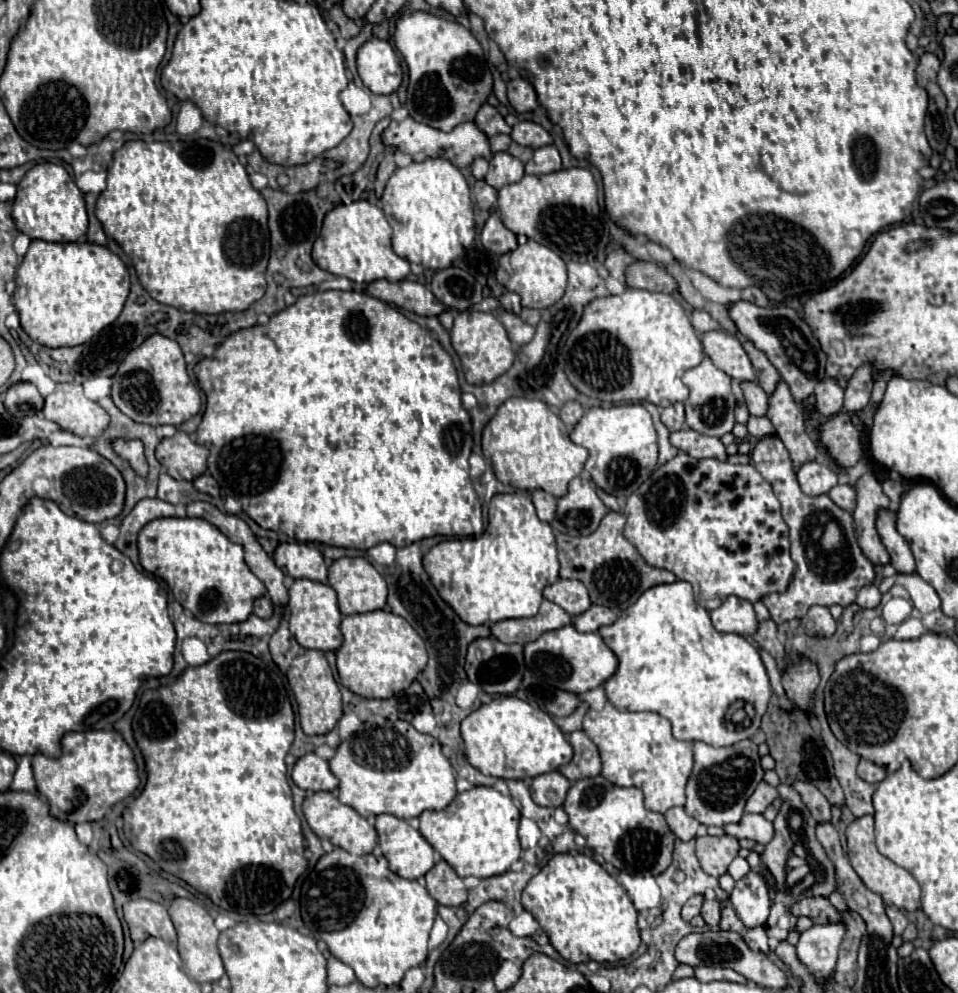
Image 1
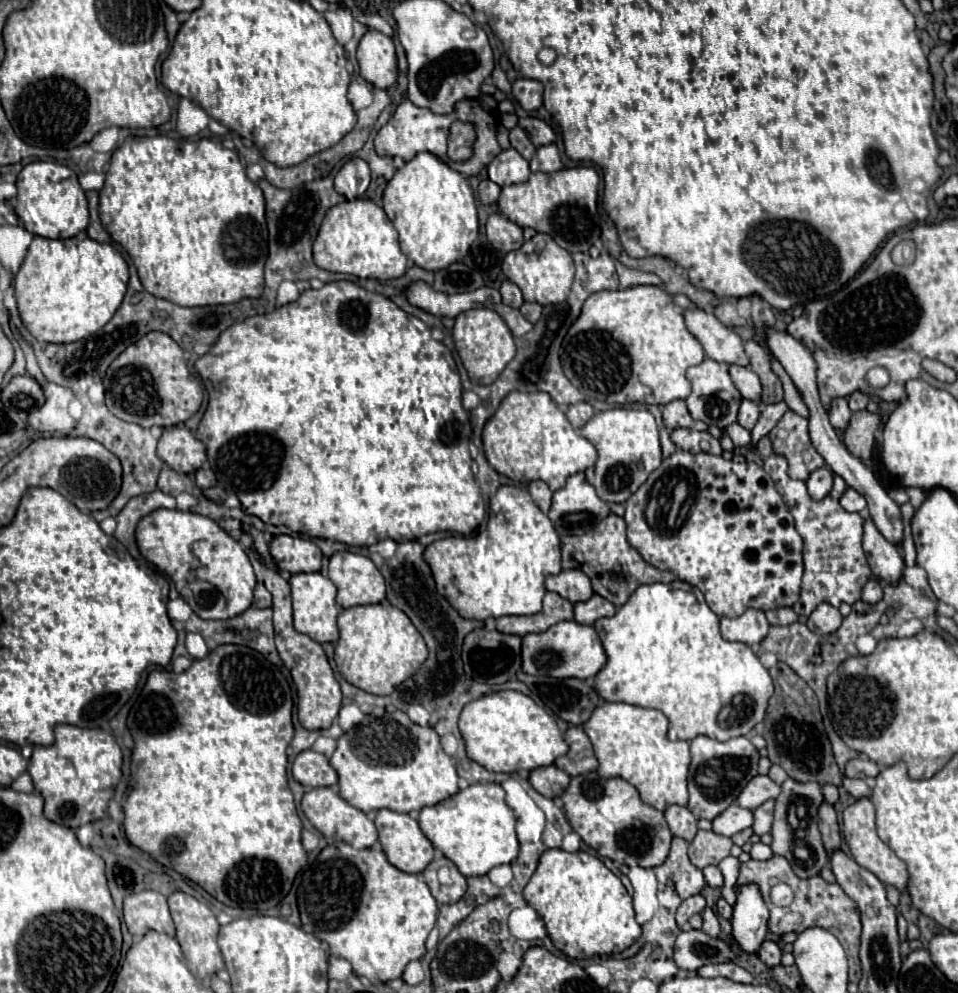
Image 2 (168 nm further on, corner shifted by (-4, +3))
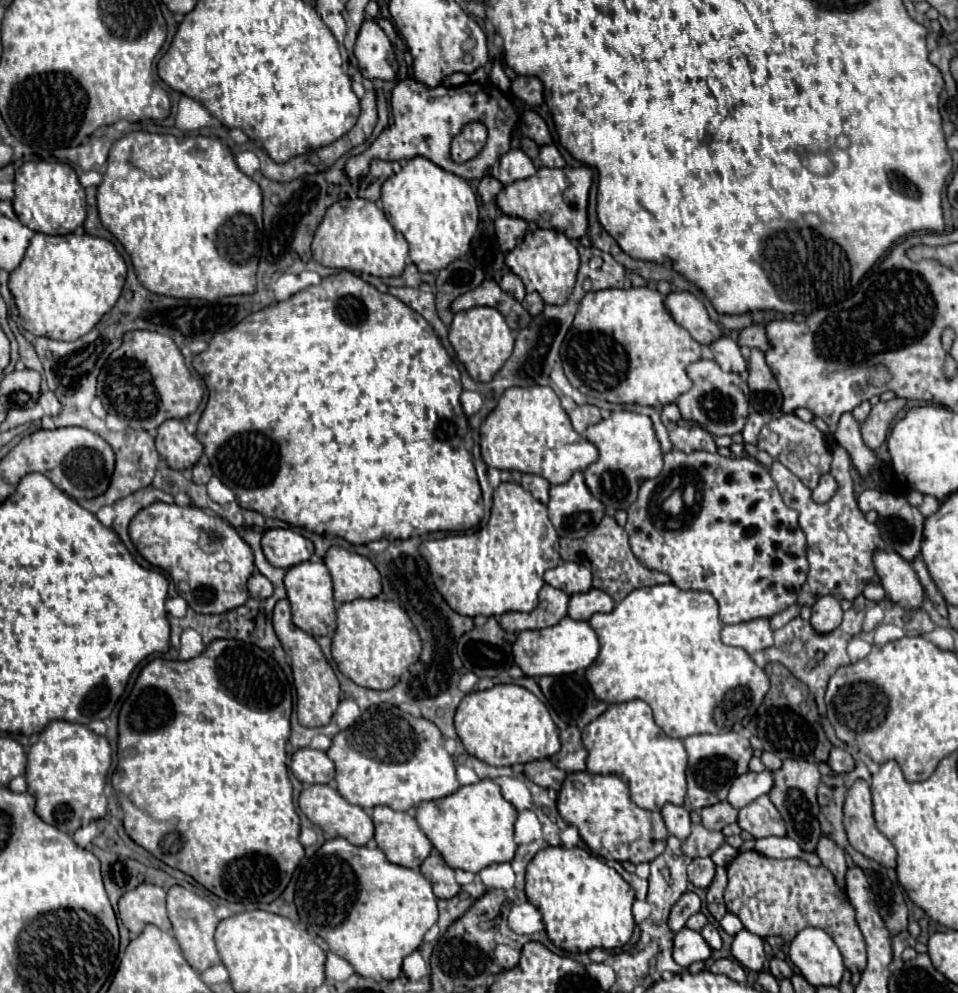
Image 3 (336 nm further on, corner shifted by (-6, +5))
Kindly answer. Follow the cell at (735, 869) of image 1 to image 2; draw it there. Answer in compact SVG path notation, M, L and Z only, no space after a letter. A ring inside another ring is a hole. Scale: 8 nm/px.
M733 855L725 857L725 859L719 863L719 869L721 869L723 879L725 879L725 883L723 883L723 887L721 887L723 893L731 893L735 881L737 881L737 875L739 875L739 865L741 865L739 859L733 857Z

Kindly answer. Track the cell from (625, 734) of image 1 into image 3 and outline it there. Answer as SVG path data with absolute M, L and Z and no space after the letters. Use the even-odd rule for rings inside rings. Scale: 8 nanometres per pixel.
M645 701L613 703L603 715L583 729L583 743L589 753L587 771L601 775L617 775L627 783L631 801L649 811L661 811L665 803L683 805L687 781L687 751L683 741L667 737L653 719L653 711Z

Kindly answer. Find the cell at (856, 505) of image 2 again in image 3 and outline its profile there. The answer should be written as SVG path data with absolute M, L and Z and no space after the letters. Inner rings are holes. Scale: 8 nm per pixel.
M865 489L859 497L857 497L857 505L863 513L867 511L877 511L879 513L879 521L877 521L877 527L881 531L881 537L885 541L885 549L889 551L895 551L899 553L903 559L907 561L913 561L913 557L919 553L921 549L921 539L923 539L923 523L925 523L925 517L919 513L917 507L909 505L905 501L903 495L891 495L887 491L879 491L879 489Z

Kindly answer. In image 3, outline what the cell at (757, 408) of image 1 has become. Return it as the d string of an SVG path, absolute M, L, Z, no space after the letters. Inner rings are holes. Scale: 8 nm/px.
M721 337L709 349L713 353L713 359L719 363L723 371L735 371L739 375L747 373L747 361L743 359L739 345L731 337Z

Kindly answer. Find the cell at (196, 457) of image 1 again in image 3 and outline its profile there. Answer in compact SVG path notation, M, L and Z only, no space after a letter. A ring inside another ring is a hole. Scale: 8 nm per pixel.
M179 419L165 421L159 427L155 445L163 459L165 459L165 449L167 449L167 465L177 471L193 467L199 461L199 457L203 455L201 441L197 441L195 435L187 433L185 423Z

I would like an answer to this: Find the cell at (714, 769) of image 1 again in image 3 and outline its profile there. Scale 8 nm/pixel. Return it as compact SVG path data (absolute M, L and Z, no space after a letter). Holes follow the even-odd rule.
M719 733L719 735L691 735L683 739L689 753L687 767L687 795L685 807L689 811L701 811L703 807L721 803L727 799L733 781L749 771L749 761L753 757L753 747L749 739L739 733Z

